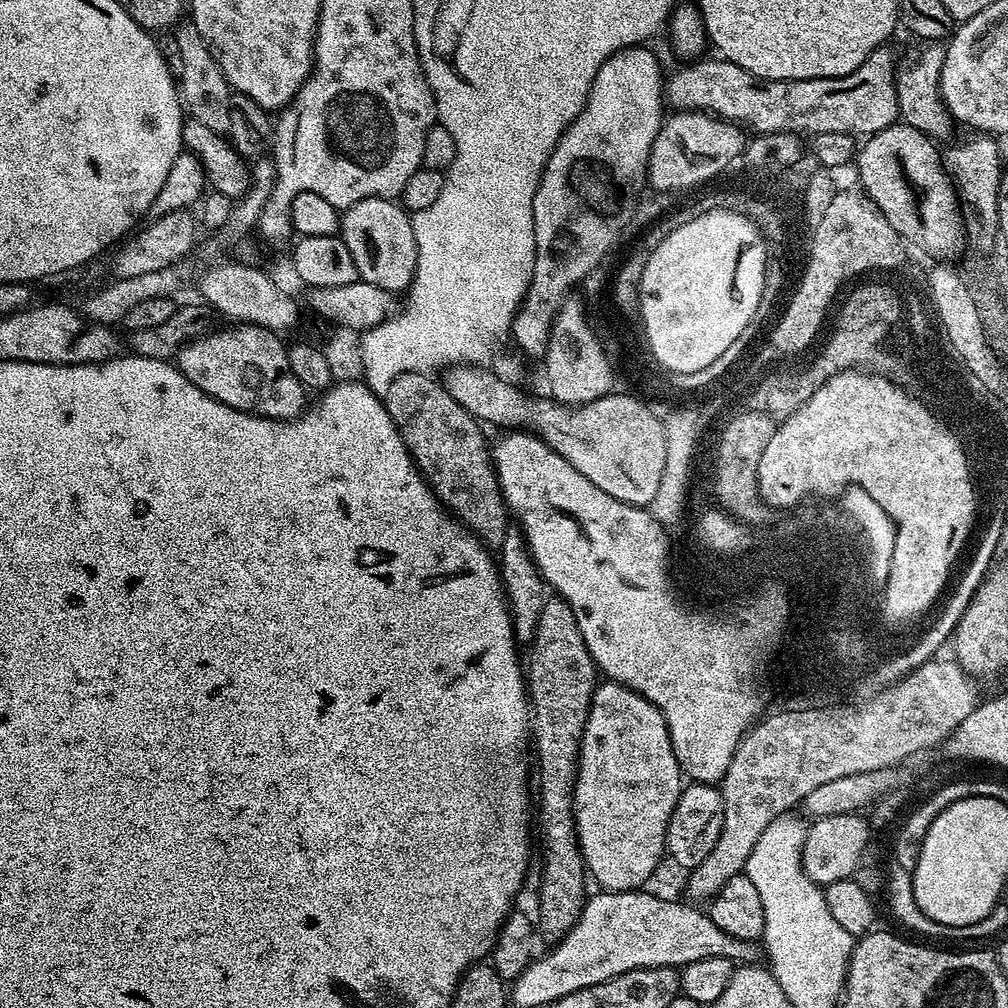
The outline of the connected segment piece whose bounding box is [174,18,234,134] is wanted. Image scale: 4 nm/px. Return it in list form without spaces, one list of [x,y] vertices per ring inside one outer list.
[[[181,19],[174,29],[178,42],[178,54],[182,57],[182,70],[178,74],[178,91],[183,107],[191,119],[202,122],[209,130],[227,134],[230,130],[230,98],[234,95],[230,81],[222,74],[216,59],[212,57],[212,50],[198,34],[198,26],[192,24],[191,19]]]

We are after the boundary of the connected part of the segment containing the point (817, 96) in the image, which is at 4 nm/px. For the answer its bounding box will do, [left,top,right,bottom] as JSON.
[666,46,901,138]

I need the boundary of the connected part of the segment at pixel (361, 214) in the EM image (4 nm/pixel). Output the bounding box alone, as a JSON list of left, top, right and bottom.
[338,198,418,294]

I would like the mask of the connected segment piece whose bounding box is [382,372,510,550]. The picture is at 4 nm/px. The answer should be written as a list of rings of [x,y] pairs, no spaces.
[[[423,372],[398,374],[382,398],[384,405],[402,442],[406,442],[412,461],[424,473],[440,503],[459,517],[489,549],[499,549],[510,526],[510,513],[492,466],[490,440],[484,437],[481,421],[471,416],[439,379],[432,378]]]

